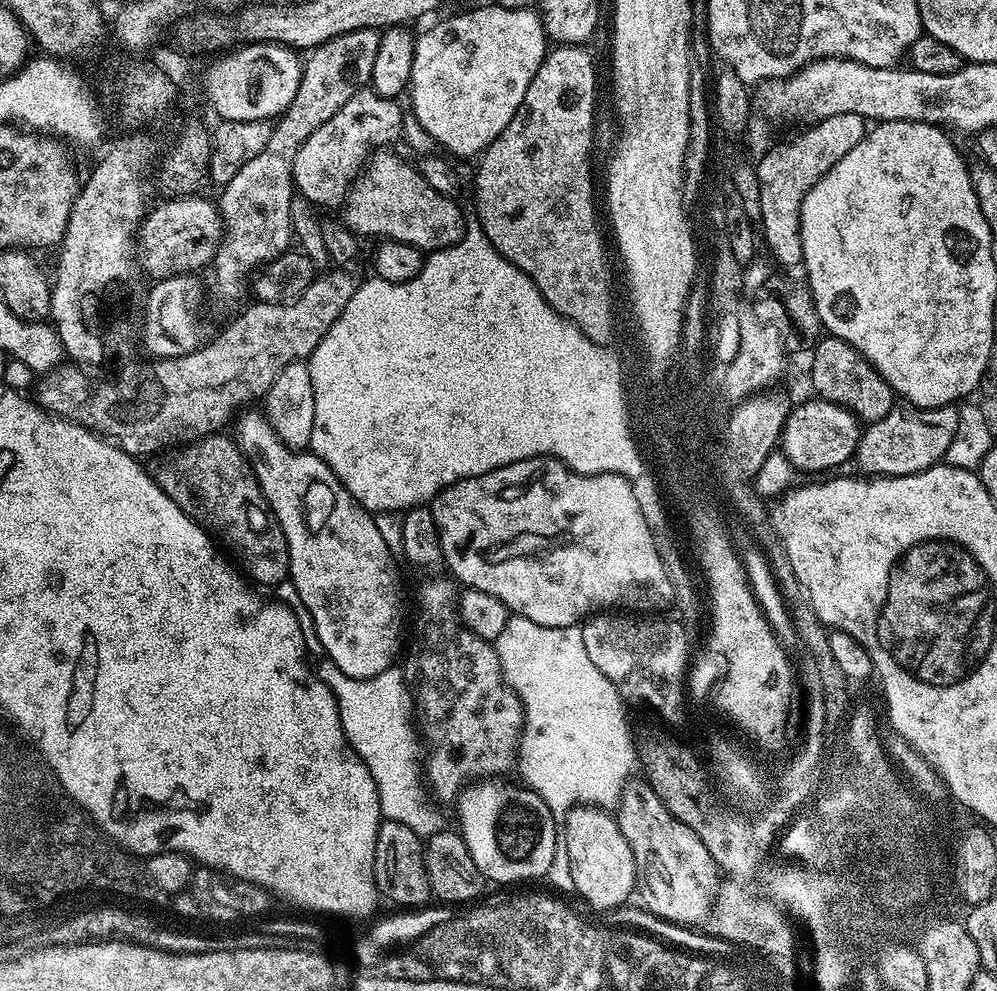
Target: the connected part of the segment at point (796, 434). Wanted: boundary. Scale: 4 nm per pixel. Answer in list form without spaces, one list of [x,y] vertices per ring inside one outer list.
[[[811,398],[805,404],[800,404],[788,413],[788,421],[784,423],[784,434],[782,437],[782,451],[788,456],[796,470],[804,472],[824,472],[827,468],[836,468],[839,464],[851,461],[856,454],[856,448],[860,444],[862,435],[861,421],[847,408],[832,404],[828,400]]]

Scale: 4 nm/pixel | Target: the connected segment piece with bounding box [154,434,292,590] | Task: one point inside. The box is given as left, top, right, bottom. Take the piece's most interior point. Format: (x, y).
(213, 471)

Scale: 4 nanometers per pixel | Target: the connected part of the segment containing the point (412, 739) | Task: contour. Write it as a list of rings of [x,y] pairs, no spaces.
[[[324,658],[321,661],[318,667],[320,681],[336,695],[344,737],[374,778],[381,817],[410,826],[410,830],[422,838],[441,831],[439,814],[424,808],[425,789],[419,788],[419,784],[422,784],[422,760],[418,755],[414,705],[405,673],[393,666],[369,680],[355,680],[344,676],[332,660]]]

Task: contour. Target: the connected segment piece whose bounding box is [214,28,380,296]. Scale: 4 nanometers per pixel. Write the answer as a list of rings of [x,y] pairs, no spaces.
[[[358,28],[353,32],[344,32],[340,36],[330,38],[311,49],[302,60],[298,94],[294,94],[294,102],[290,102],[290,106],[284,111],[283,116],[271,125],[272,133],[265,149],[255,155],[250,162],[246,162],[234,174],[234,178],[231,178],[228,184],[223,185],[221,192],[224,193],[221,194],[220,200],[218,199],[218,207],[223,217],[225,234],[223,243],[217,250],[214,259],[216,284],[220,287],[222,295],[236,296],[243,288],[245,291],[244,276],[251,277],[269,260],[278,258],[283,252],[289,251],[294,240],[291,218],[291,202],[294,197],[292,183],[294,158],[298,154],[298,150],[302,150],[302,142],[306,142],[306,138],[310,138],[310,134],[314,134],[314,130],[318,130],[318,126],[322,126],[322,122],[334,118],[334,114],[338,114],[338,110],[342,110],[342,106],[346,106],[346,102],[350,102],[350,98],[354,98],[354,94],[361,92],[371,81],[374,57],[378,54],[379,41],[380,32],[377,29]]]

